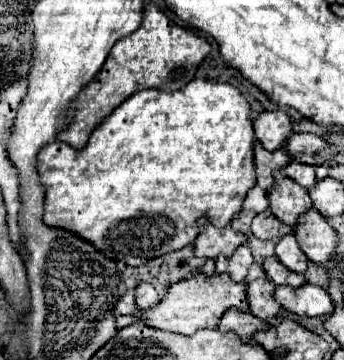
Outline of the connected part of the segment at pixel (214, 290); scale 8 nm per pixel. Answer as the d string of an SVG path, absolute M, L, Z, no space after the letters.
M198 274L198 276L172 284L168 294L160 300L158 306L154 306L150 310L140 310L140 312L136 312L136 316L146 320L146 324L152 328L190 336L200 328L216 328L222 314L230 308L250 310L246 304L246 282L236 282L236 280L230 280L228 276L220 276L220 274L212 274L212 276Z

